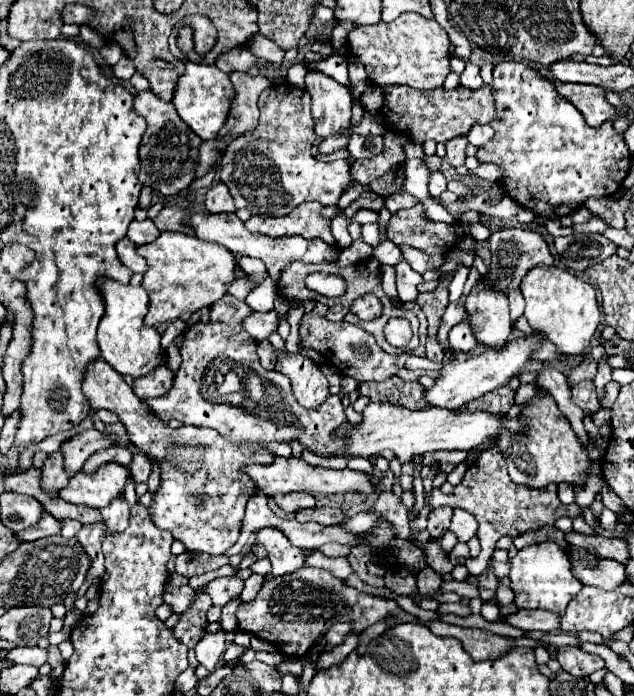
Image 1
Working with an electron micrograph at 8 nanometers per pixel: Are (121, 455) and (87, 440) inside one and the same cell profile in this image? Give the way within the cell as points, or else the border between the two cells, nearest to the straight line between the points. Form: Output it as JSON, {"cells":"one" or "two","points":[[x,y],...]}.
{"cells":"two","points":[[81,472],[83,464],[86,462],[86,459],[89,459],[96,451],[107,449],[108,447],[111,447],[115,444]]}

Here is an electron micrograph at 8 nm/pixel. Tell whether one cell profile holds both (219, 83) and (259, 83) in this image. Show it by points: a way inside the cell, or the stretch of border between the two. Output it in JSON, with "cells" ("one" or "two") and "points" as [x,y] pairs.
{"cells":"two","points":[[217,138],[226,119],[229,117],[231,104],[236,94],[229,74]]}

